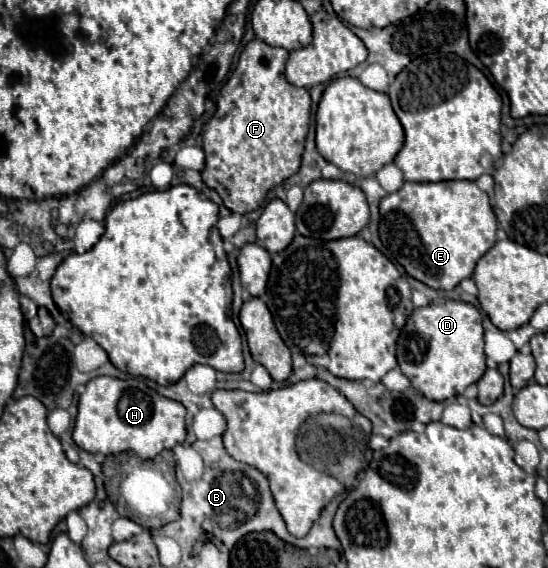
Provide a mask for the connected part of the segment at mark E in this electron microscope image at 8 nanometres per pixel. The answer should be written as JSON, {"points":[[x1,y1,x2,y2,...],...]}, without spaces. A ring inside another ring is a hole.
{"points":[[406,181,402,189,386,195,380,201,380,239,386,251,406,269,408,275,426,283,432,289,454,289,462,279,474,273,476,261,496,243,496,215,490,207,488,195,478,189,474,181,438,181,412,183]]}

